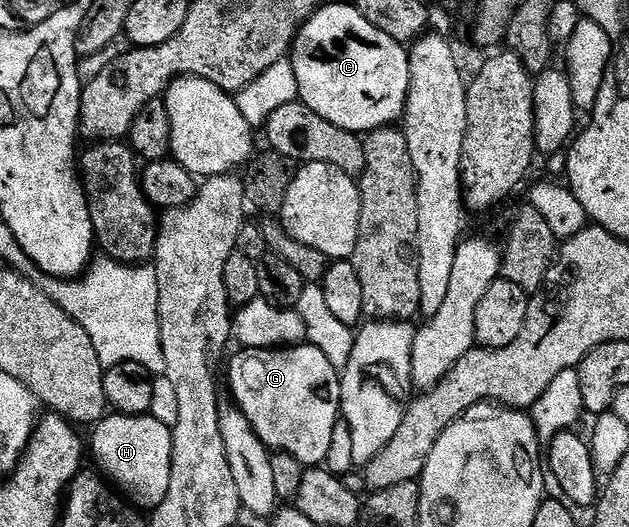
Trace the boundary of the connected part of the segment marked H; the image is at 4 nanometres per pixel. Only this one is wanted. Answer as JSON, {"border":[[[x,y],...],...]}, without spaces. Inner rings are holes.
{"border":[[[119,413],[106,415],[92,429],[89,450],[98,465],[96,467],[124,494],[128,503],[141,510],[153,510],[165,500],[172,474],[172,429],[146,416],[123,416]]]}

